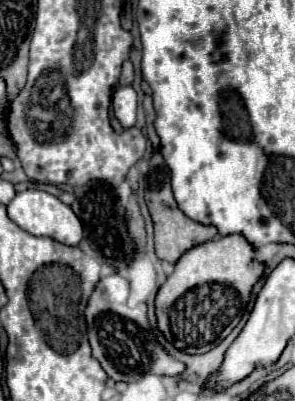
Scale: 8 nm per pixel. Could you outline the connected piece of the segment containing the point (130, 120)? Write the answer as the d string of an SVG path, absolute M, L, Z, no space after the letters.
M120 86L114 96L112 96L112 106L114 106L114 116L120 120L124 128L132 128L136 124L136 90L132 86Z

